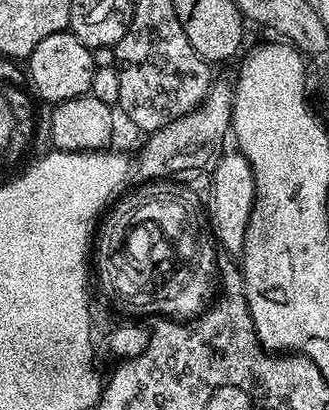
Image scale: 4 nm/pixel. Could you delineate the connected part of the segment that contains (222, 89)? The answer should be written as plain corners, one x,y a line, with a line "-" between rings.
220,80
213,81
212,88
203,102
196,109
191,110
186,116
174,120
170,125
164,126
161,130
151,131
140,150
140,159
134,162
134,174
140,180
168,180
179,170
188,170
192,166
192,157
199,150
220,142
231,131
232,128
232,91
233,87
228,86

